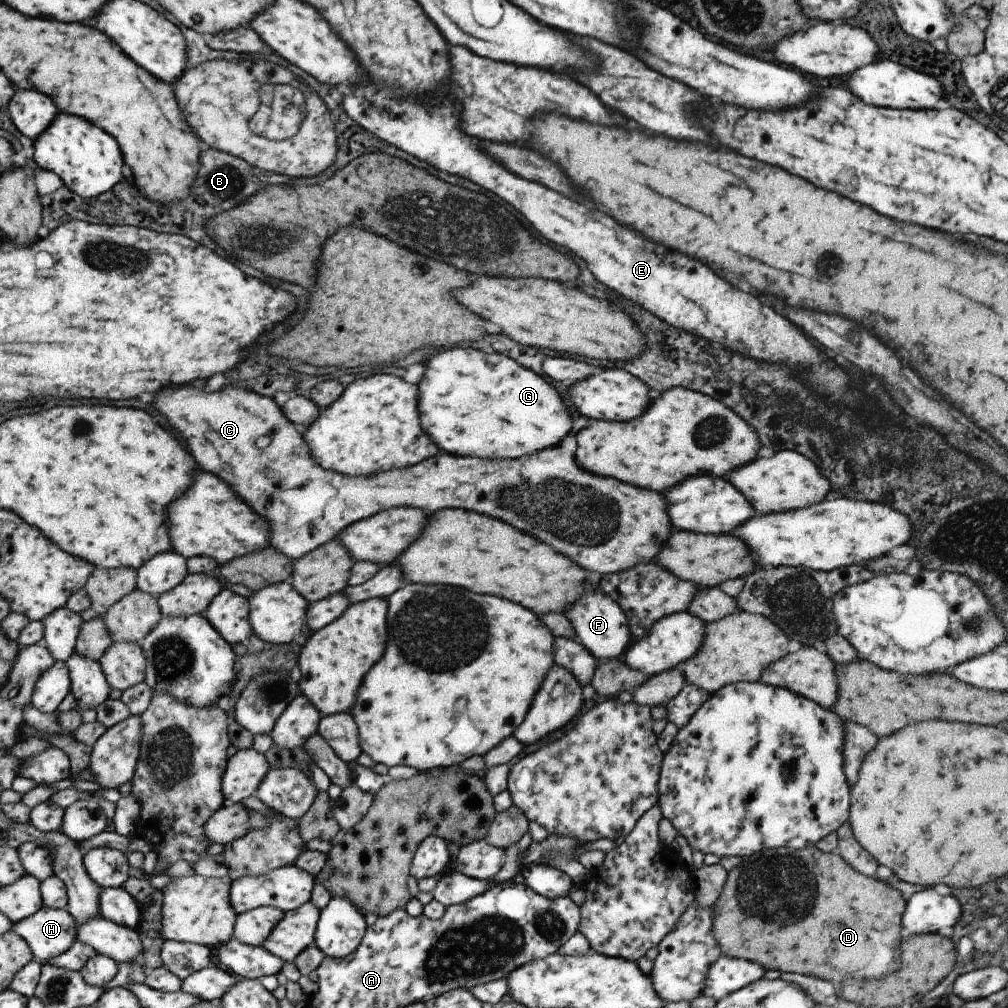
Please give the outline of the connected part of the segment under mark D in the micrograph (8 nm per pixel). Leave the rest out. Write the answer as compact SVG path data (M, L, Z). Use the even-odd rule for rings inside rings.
M810 845L799 850L790 849L789 847L763 849L751 855L749 858L744 858L735 868L727 871L725 884L723 884L719 896L711 906L714 917L712 920L714 931L713 938L715 938L719 945L721 955L757 963L759 966L762 966L765 971L779 970L780 973L799 972L799 974L814 976L818 979L823 978L823 980L839 982L843 976L851 974L853 970L859 970L859 974L861 974L861 972L867 970L867 966L873 962L873 964L875 964L875 978L881 979L887 974L897 972L900 967L900 949L898 945L901 944L902 936L899 934L899 930L901 930L899 924L901 924L901 912L903 912L903 908L905 908L905 906L903 906L903 900L901 900L901 896L899 896L897 890L885 886L883 882L879 882L879 880L875 880L875 878L867 878L867 876L863 876L860 872L855 872L855 870L851 868L851 865L845 864L836 852L824 853L817 847ZM743 916L747 918L747 934L742 936L729 936L729 932L733 934L735 927L739 926L739 922ZM809 938L811 938L813 944L815 944L813 950L809 948Z

